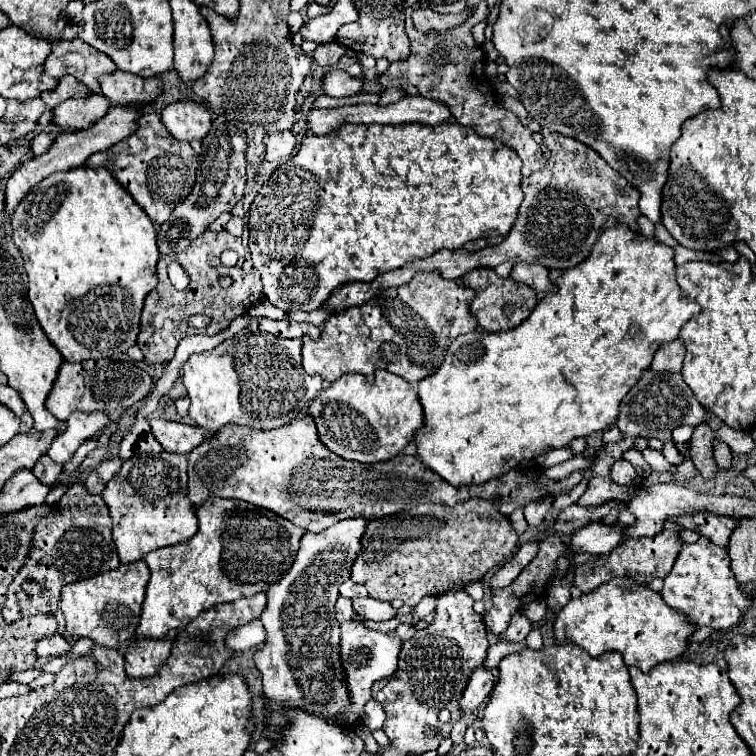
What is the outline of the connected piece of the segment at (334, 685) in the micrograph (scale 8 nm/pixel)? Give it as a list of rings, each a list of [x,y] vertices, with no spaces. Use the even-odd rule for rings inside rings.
[[[355,517],[339,521],[321,533],[305,533],[289,573],[267,591],[269,603],[261,615],[267,629],[267,645],[253,655],[255,667],[263,677],[267,721],[265,737],[257,741],[255,751],[269,751],[281,743],[283,731],[291,725],[287,717],[291,709],[301,709],[323,717],[327,723],[341,725],[337,715],[351,705],[339,653],[341,629],[335,619],[335,601],[339,597],[339,585],[351,575],[365,529],[367,519]]]

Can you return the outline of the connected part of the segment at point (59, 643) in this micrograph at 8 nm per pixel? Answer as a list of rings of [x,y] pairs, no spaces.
[[[51,635],[51,637],[43,637],[41,641],[37,641],[35,653],[37,657],[59,657],[72,649],[72,646],[59,635]]]

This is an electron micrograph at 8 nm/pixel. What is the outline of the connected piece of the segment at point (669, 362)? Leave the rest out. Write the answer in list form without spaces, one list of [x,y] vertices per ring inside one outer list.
[[[675,339],[671,343],[661,345],[661,349],[655,353],[655,359],[651,363],[651,369],[657,373],[679,373],[683,367],[683,357],[685,357],[685,345]]]

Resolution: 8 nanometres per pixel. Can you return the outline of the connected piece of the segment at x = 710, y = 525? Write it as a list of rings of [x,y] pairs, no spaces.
[[[685,515],[685,519],[675,519],[677,525],[697,531],[719,547],[729,545],[729,537],[737,527],[735,519],[717,519],[717,515]]]

